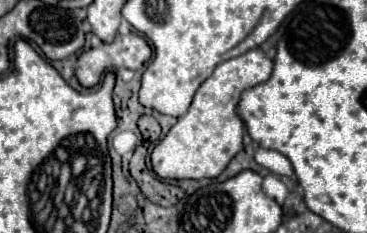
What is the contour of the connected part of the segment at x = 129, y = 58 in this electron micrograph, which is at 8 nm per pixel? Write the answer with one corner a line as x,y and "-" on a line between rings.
136,33
116,35
111,43
100,43
92,47
90,35
86,35
85,45
78,56
76,79
82,87
94,87
102,79
104,71
126,67
126,69
142,69
144,63
152,57
152,49
144,37

